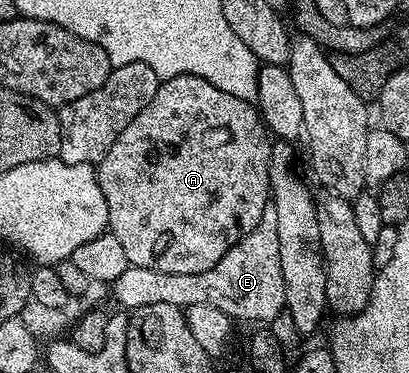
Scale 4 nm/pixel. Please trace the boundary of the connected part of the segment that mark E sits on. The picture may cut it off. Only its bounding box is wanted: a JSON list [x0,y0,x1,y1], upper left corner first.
[112,204,286,324]

